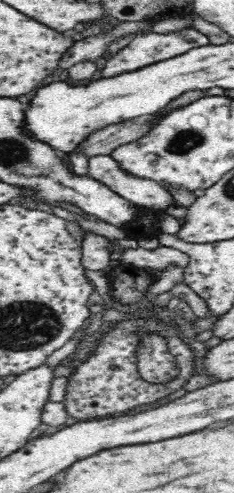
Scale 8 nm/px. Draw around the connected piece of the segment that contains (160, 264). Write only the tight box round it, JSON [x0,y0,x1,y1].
[121,245,190,270]

